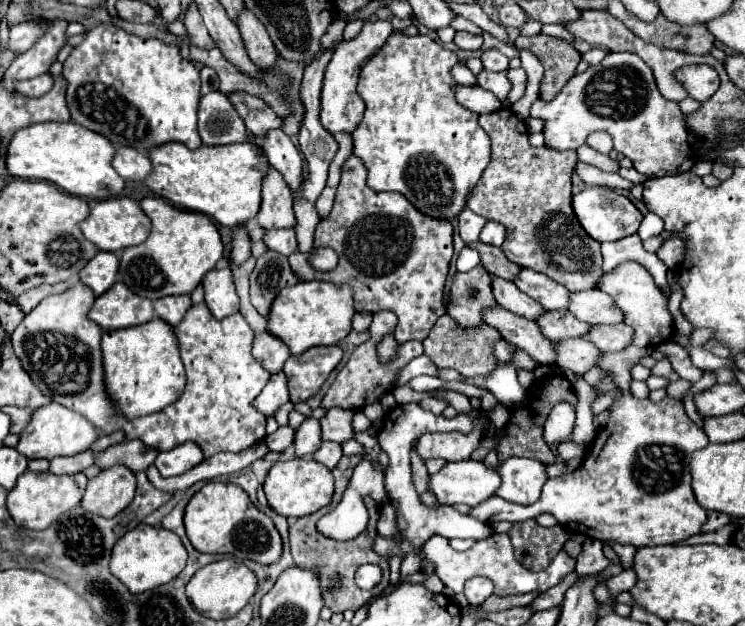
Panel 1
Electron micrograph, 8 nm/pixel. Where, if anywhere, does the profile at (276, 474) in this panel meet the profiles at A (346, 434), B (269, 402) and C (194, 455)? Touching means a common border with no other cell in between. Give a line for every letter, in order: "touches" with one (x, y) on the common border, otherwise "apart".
A: apart
B: apart
C: apart

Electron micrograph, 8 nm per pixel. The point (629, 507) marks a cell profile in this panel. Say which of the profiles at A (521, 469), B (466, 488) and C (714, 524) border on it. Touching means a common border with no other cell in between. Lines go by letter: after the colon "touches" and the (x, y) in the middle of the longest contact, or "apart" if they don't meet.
A: touches (522, 504)
B: touches (483, 501)
C: touches (703, 522)

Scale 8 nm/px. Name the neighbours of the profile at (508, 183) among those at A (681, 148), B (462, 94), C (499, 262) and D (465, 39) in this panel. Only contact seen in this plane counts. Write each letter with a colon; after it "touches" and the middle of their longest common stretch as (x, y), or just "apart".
A: touches (558, 150)
B: touches (491, 110)
C: touches (509, 259)
D: apart

